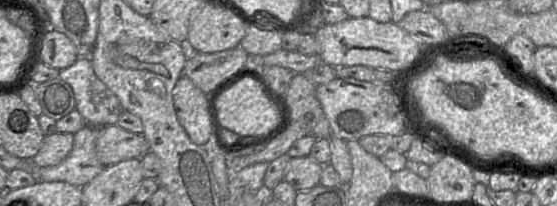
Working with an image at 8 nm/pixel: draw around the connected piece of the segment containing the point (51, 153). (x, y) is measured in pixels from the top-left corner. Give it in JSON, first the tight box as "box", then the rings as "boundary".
{"box":[32,132,74,167],"boundary":[[[55,132],[45,136],[39,152],[32,158],[38,167],[56,166],[61,163],[73,148],[74,134]]]}

